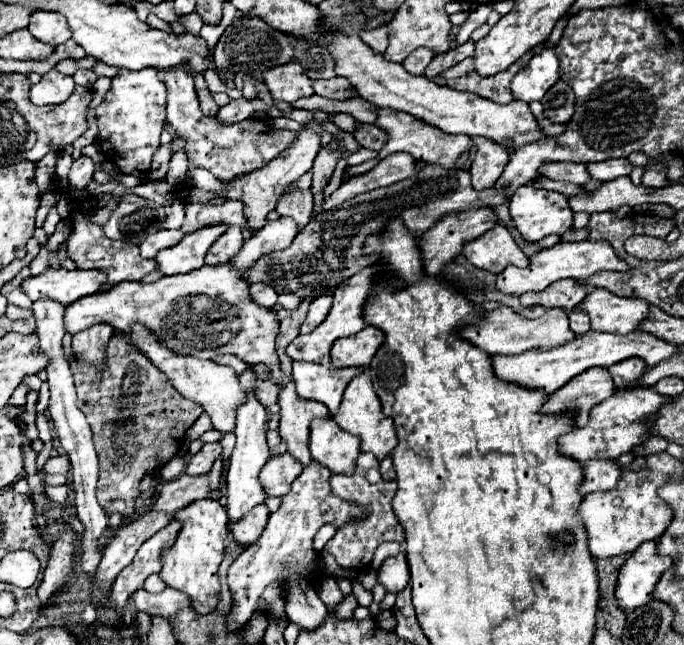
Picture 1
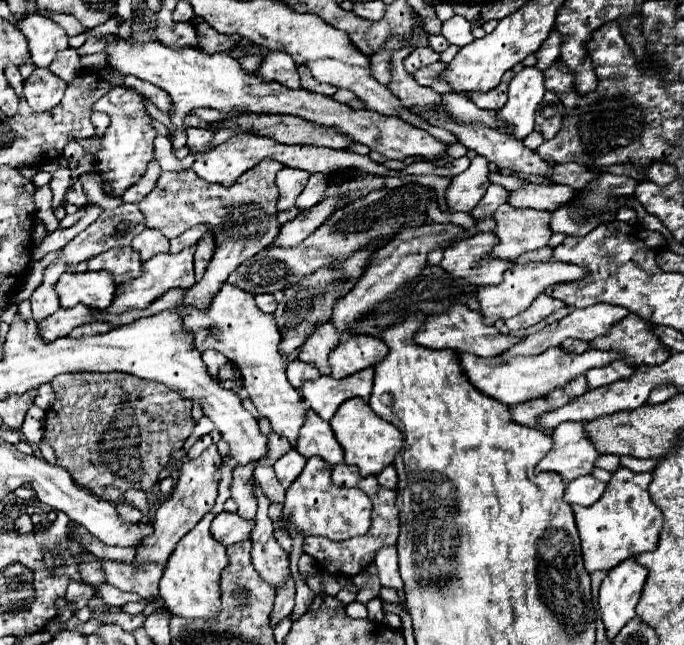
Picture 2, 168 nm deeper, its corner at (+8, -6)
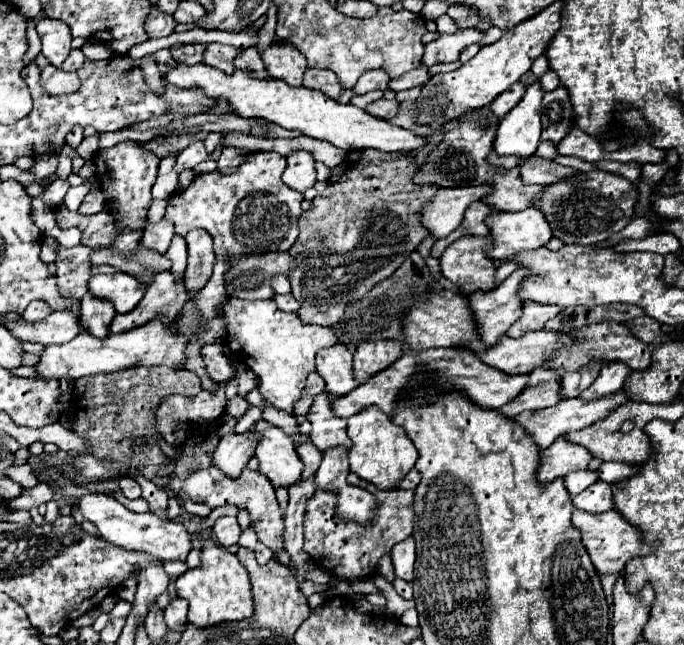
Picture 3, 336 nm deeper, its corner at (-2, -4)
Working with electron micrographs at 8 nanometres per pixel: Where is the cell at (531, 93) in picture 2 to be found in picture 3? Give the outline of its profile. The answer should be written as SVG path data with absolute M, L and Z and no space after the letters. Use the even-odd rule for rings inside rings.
M535 80L527 86L521 102L499 122L493 140L493 150L497 154L531 156L541 138L541 100L545 90L541 82Z

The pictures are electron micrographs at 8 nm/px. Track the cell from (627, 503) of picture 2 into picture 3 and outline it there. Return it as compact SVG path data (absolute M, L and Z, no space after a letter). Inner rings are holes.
M611 508L609 512L601 512L601 514L575 510L573 522L581 530L581 540L599 574L621 574L629 560L633 560L637 556L647 556L649 552L653 552L657 548L655 542L645 542L643 532L637 526L633 526L631 522L627 522L617 508Z

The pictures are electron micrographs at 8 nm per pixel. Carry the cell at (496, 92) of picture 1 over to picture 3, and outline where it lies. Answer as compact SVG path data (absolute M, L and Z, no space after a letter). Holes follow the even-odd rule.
M515 82L509 90L505 90L503 94L499 94L491 104L491 112L497 116L497 118L503 118L511 108L515 108L515 104L523 98L523 92L525 92L525 84L523 82Z

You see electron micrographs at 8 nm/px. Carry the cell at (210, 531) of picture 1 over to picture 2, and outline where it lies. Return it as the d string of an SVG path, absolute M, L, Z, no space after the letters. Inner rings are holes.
M205 514L201 522L179 540L175 552L169 556L169 562L165 566L163 578L159 582L159 598L163 600L163 606L175 616L213 618L221 610L219 582L223 568L229 566L229 558L225 554L225 546L219 544L209 532L213 518L213 514Z

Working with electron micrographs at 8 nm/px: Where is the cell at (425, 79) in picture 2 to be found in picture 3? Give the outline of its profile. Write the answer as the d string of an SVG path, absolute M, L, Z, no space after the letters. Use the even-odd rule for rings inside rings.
M419 66L419 68L415 68L415 70L411 70L411 72L407 72L405 76L401 76L399 80L391 80L391 84L389 84L389 88L391 90L395 90L395 92L399 92L399 90L407 90L407 88L413 88L413 86L425 86L427 82L429 82L429 70L427 70L427 66Z

